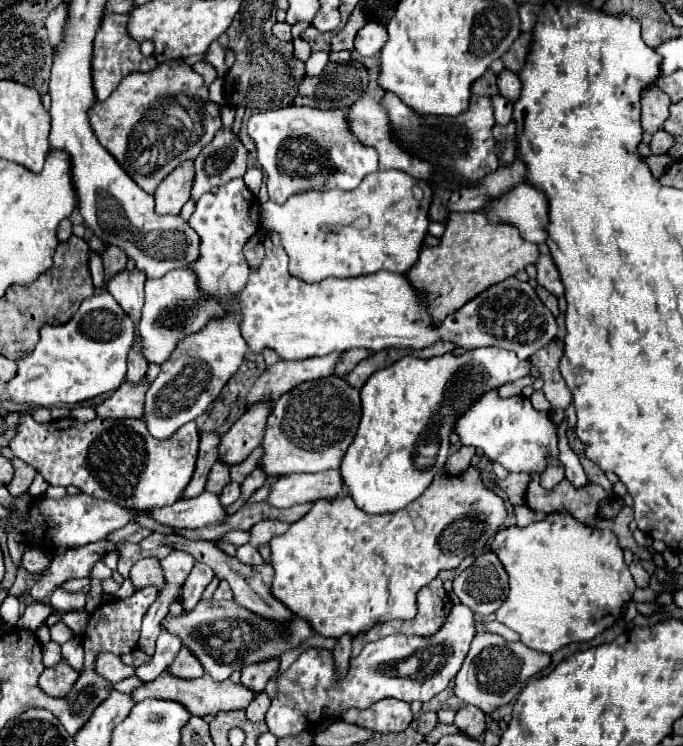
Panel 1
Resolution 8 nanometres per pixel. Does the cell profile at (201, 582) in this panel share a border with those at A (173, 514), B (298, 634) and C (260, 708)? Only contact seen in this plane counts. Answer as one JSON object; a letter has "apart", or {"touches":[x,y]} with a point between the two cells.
{"A":"apart","B":{"touches":[193,606]},"C":"apart"}

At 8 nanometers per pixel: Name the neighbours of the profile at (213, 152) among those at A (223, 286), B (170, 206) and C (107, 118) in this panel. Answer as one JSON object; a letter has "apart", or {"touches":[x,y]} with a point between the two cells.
{"A":{"touches":[230,181]},"B":{"touches":[193,178]},"C":{"touches":[207,144]}}

